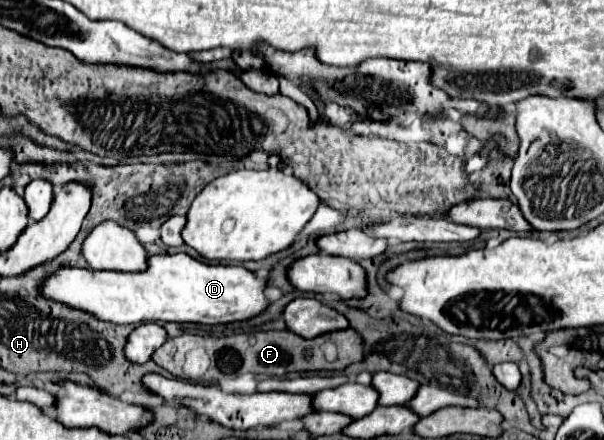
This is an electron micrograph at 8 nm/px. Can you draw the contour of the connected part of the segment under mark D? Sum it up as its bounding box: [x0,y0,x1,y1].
[41,254,269,324]

